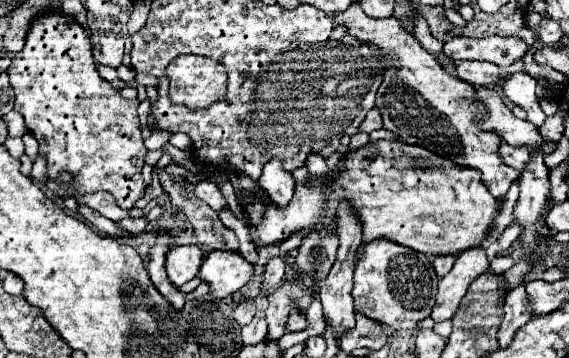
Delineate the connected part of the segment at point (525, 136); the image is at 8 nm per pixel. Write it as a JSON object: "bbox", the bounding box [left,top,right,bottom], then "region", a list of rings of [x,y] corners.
{"bbox":[476,87,550,153],"region":[[[478,87],[476,95],[480,101],[488,105],[490,113],[488,119],[482,123],[482,129],[496,131],[512,147],[526,145],[530,151],[544,153],[544,145],[548,145],[550,141],[544,135],[540,135],[536,125],[532,125],[526,119],[518,119],[494,89]]]}

